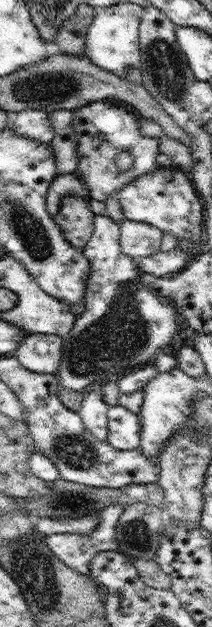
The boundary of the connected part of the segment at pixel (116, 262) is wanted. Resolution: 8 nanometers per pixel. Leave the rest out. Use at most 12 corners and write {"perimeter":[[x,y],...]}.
{"perimeter":[[95,216],[60,387],[84,395],[172,343],[177,307]]}

